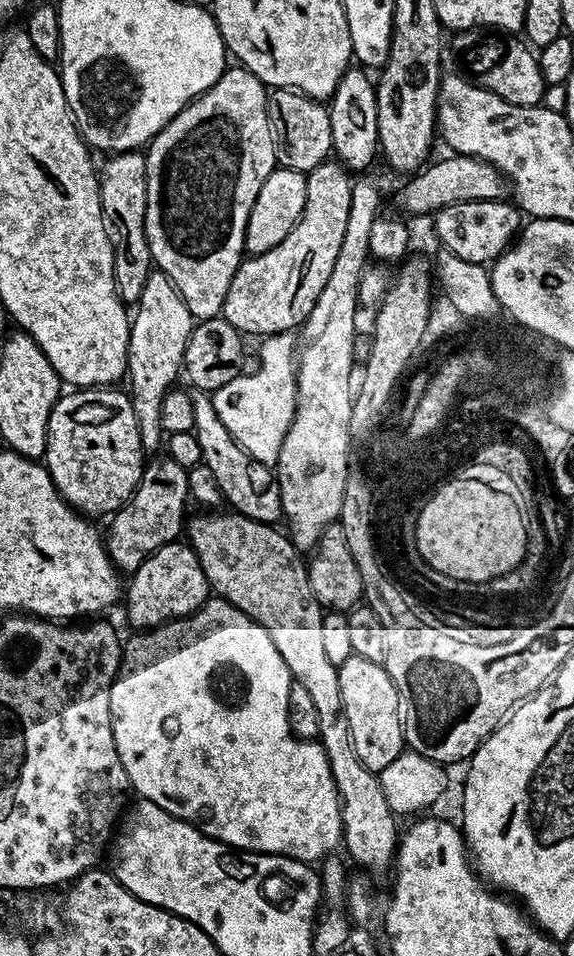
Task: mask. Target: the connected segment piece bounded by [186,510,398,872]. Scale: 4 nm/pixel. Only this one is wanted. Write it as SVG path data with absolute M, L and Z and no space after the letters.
M223 511L217 516L196 516L193 520L191 517L186 524L187 543L196 551L202 574L206 574L208 579L209 589L219 599L242 610L250 619L258 622L258 626L262 626L266 634L270 634L270 642L278 646L278 654L282 654L282 662L286 662L293 681L310 693L310 699L318 713L318 743L326 750L326 758L330 762L330 770L334 774L334 782L340 795L340 813L344 827L343 851L348 851L353 862L361 864L368 872L384 872L387 868L389 871L396 858L398 816L387 805L379 775L371 772L354 750L350 722L346 722L346 710L342 706L342 686L338 686L340 670L334 662L330 662L330 658L326 658L326 645L322 642L324 612L310 590L305 557L297 551L283 531L279 532L279 527L263 524L261 520L252 520L249 516L241 516L239 512Z

